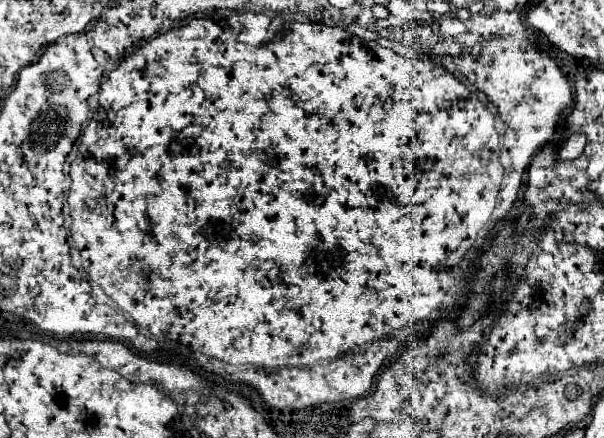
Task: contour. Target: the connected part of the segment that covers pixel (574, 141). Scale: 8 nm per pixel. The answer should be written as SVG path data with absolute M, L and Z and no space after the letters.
M574 134L568 138L566 146L562 146L558 150L558 160L574 160L582 154L584 150L584 144L586 144L586 136L584 134Z

